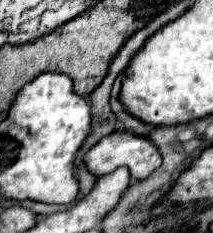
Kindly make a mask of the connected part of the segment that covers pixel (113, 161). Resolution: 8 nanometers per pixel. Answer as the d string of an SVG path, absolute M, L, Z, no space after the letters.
M116 131L108 137L102 137L98 145L84 155L84 163L86 169L96 177L118 167L128 167L132 179L142 181L162 165L162 157L158 147L146 137L138 137L128 131Z

